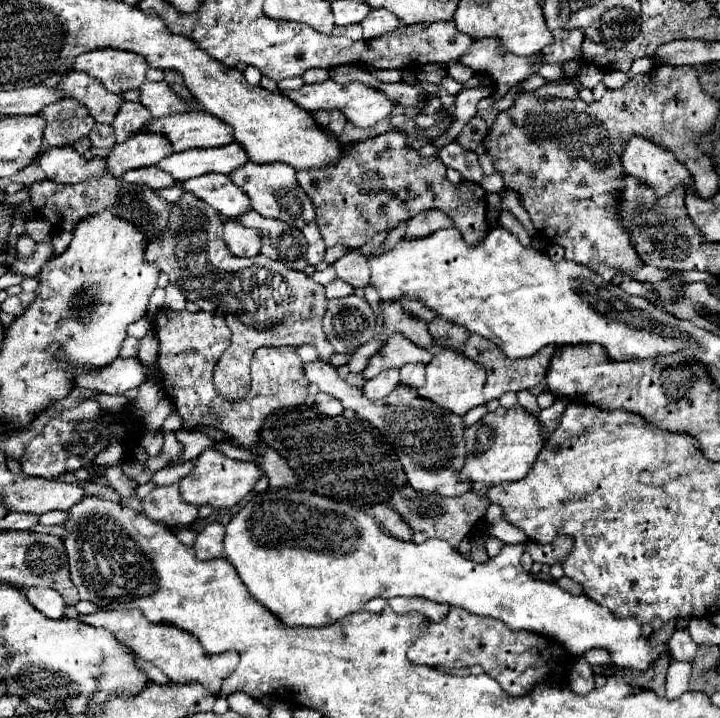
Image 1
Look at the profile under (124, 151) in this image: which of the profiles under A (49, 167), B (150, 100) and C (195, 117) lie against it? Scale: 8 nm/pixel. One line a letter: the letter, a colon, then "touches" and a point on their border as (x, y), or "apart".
A: touches (104, 167)
B: apart
C: touches (161, 136)

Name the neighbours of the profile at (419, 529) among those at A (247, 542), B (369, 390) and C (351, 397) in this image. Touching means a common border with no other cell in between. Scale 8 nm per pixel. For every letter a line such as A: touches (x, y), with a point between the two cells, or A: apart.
A: touches (437, 538)
B: apart
C: touches (437, 492)

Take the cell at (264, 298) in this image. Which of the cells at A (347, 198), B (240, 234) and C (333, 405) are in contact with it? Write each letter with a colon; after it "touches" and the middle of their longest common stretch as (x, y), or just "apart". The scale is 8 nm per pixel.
A: apart
B: touches (227, 246)
C: apart

